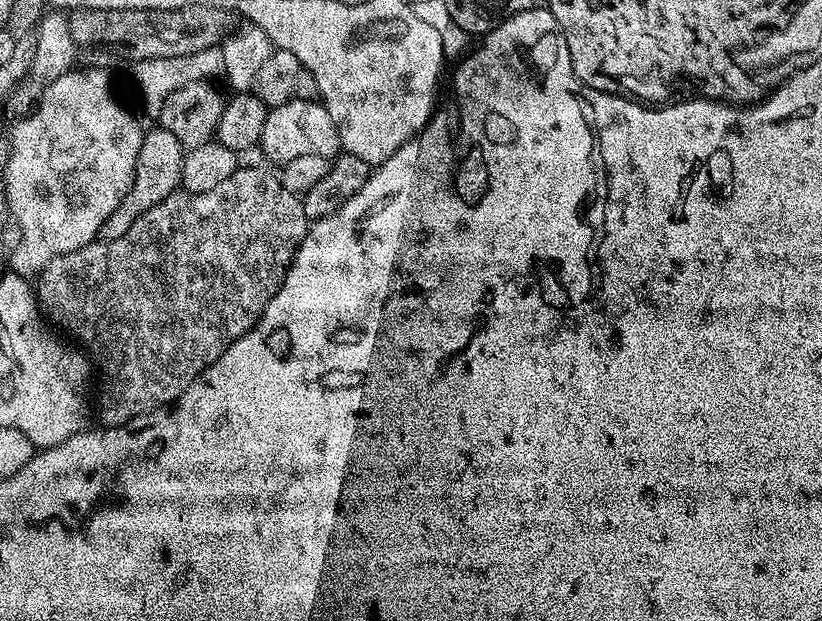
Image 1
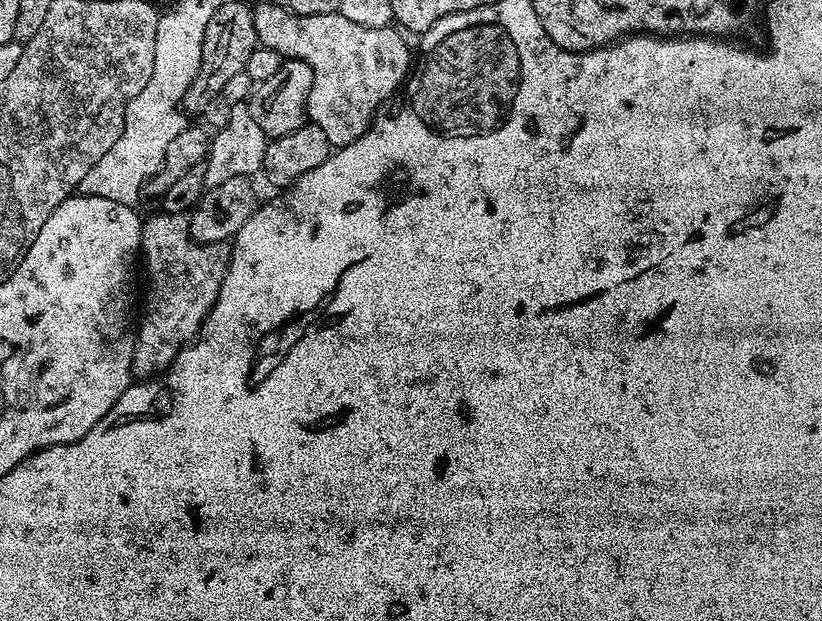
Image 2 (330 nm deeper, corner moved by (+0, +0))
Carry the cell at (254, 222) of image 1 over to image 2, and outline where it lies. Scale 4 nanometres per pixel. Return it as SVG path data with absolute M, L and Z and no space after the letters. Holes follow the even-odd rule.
M160 210L157 211L157 216L152 216L143 221L144 229L142 230L142 238L140 239L140 252L142 260L144 256L144 264L148 267L148 297L144 300L144 313L140 316L140 329L137 327L134 332L136 345L134 346L134 358L132 359L132 375L136 378L156 378L165 370L171 368L174 358L180 351L192 343L197 336L200 335L200 330L204 326L204 319L208 317L208 311L214 306L214 302L218 298L218 290L224 281L224 275L228 269L228 256L225 249L220 244L198 244L192 238L192 229L190 227L189 217L185 214L170 214L169 212Z

